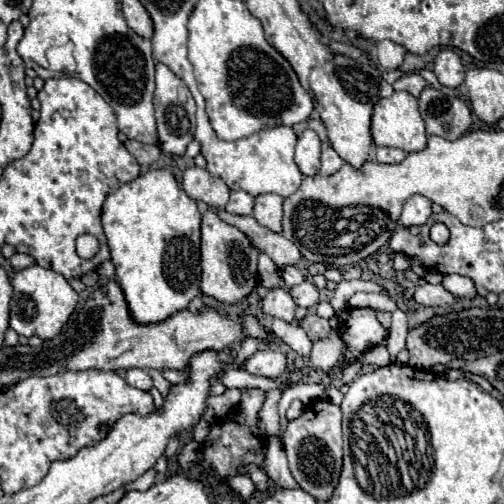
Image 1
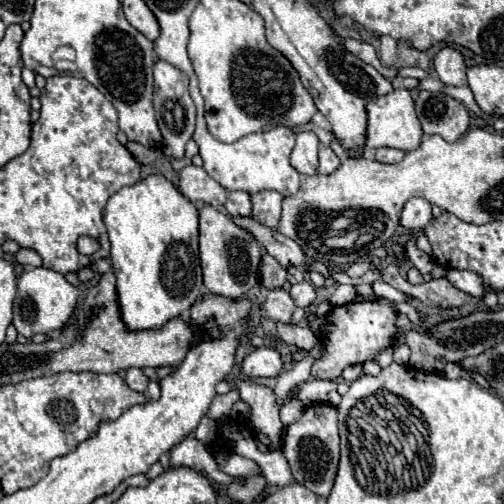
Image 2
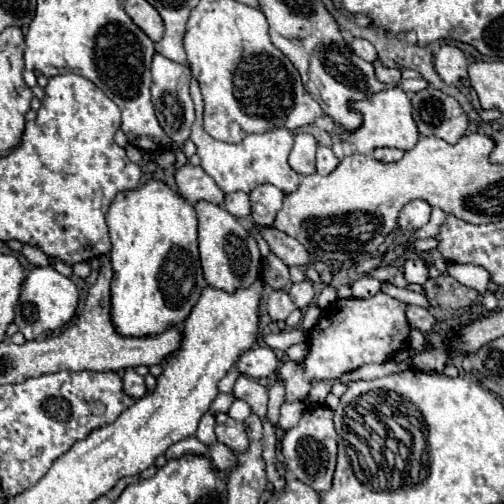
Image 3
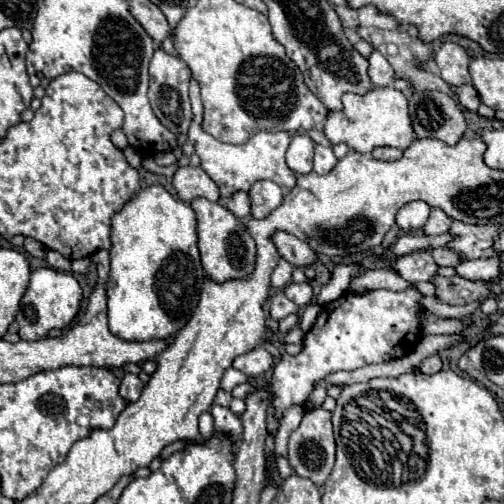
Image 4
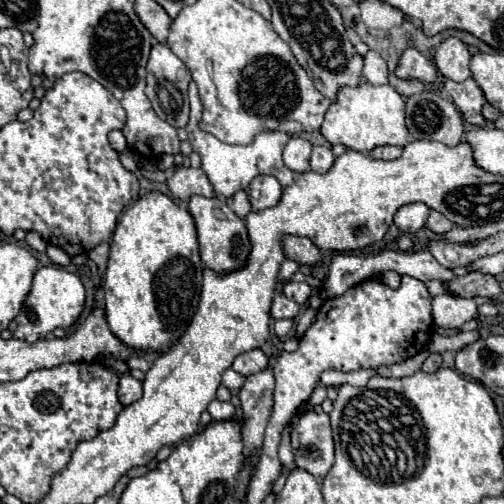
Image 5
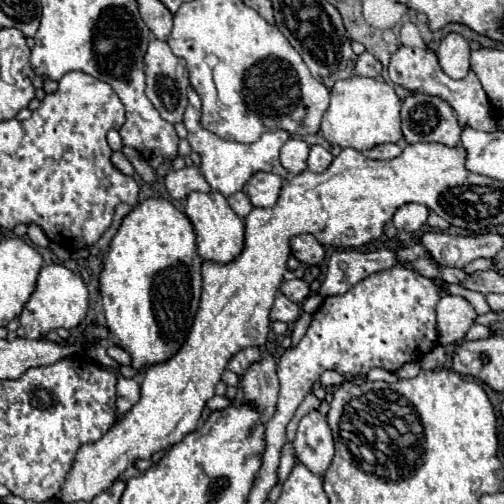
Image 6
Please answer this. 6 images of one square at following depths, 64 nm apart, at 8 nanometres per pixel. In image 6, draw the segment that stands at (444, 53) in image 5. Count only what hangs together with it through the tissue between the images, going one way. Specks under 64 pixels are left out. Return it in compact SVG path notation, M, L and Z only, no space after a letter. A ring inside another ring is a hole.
M448 34L440 42L436 56L440 60L442 70L454 80L464 78L470 70L470 46L460 34Z

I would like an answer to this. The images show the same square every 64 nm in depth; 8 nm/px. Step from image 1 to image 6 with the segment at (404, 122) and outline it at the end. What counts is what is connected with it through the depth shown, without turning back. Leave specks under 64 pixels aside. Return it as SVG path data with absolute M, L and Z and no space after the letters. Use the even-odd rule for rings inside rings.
M352 76L348 80L338 80L330 90L330 106L324 112L320 132L334 146L354 148L358 152L372 150L376 144L400 142L404 140L400 124L400 98L394 88L388 86L382 78L362 78Z

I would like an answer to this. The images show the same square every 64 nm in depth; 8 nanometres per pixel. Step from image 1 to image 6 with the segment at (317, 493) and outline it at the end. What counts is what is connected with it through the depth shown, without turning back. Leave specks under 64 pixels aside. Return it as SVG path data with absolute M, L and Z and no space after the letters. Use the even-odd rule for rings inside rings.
M318 410L308 412L298 424L292 444L298 462L304 464L310 472L322 476L328 470L328 464L334 456L334 442L324 414L320 414Z

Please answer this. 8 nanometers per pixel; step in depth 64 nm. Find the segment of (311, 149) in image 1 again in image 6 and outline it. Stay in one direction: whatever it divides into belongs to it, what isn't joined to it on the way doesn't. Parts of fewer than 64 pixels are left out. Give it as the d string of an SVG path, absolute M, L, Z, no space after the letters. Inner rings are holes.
M290 138L282 150L280 150L280 160L282 166L290 172L290 174L300 174L308 168L308 144L300 138Z

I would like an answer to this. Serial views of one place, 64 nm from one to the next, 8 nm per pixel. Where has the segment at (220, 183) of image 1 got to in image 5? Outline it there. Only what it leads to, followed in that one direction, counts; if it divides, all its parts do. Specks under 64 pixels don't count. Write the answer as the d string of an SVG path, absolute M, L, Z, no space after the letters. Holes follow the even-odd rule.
M180 166L172 178L168 180L168 188L172 192L174 198L188 202L194 194L212 198L214 196L214 188L208 182L208 176L204 174L202 168L184 168Z

